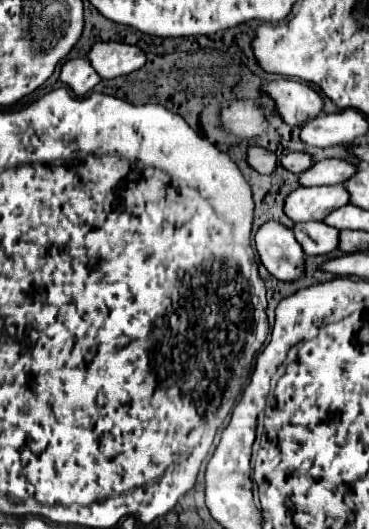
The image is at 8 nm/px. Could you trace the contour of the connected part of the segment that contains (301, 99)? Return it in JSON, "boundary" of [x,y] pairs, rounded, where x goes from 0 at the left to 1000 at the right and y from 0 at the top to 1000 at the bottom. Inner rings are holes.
{"boundary":[[[789,149],[724,153],[713,176],[745,187],[751,210],[778,236],[816,240],[875,217],[875,183],[832,157]]]}

